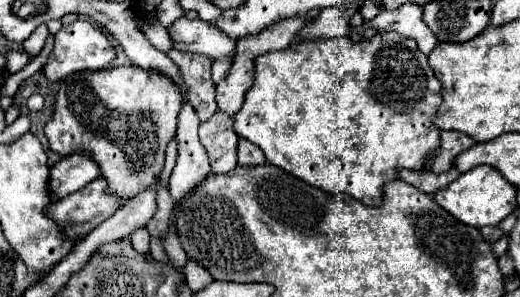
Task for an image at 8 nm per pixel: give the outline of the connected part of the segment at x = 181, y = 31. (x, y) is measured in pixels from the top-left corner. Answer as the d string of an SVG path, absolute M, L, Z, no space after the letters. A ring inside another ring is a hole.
M179 18L171 28L169 34L173 38L173 44L177 50L193 52L193 54L205 54L215 60L229 60L233 62L237 52L237 40L229 38L223 30L219 30L211 22L203 20L189 20Z

